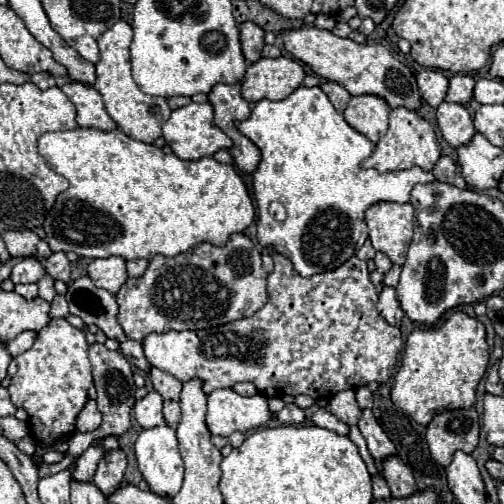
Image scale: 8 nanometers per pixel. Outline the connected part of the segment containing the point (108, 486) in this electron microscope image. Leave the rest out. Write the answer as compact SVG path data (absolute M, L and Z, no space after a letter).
M112 450L108 454L102 456L96 476L94 476L94 484L100 488L100 492L104 496L114 494L114 490L122 484L124 478L124 470L126 470L126 456L122 450Z

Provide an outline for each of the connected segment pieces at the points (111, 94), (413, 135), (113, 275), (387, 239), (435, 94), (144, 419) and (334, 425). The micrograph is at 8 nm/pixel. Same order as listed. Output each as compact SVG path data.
M126 20L116 22L98 38L100 62L96 64L94 88L102 94L110 118L118 124L118 128L124 134L140 142L154 142L156 138L162 136L162 126L170 118L170 108L166 104L166 98L148 96L134 82L130 74L130 42L132 42L132 28Z
M400 106L390 110L390 128L376 144L374 154L362 162L362 168L390 172L390 170L406 170L406 168L418 166L422 170L432 170L438 158L440 158L440 144L434 134L434 128L416 112Z
M108 256L108 258L92 260L92 262L88 264L88 276L90 276L90 280L92 280L92 284L94 284L96 288L104 288L104 290L108 290L110 294L116 294L116 292L120 290L120 286L124 284L124 280L128 278L124 264L126 264L126 260L120 258L120 256Z
M378 202L366 210L366 224L374 250L384 252L392 264L404 264L414 230L412 204Z
M424 68L416 74L418 80L418 88L422 98L432 106L440 106L446 98L448 92L448 78L444 76L442 70L434 70L434 68Z
M148 392L142 400L134 406L134 416L142 428L154 428L164 422L162 418L162 396L158 392Z
M320 408L318 412L314 412L312 422L314 422L316 426L320 426L320 428L334 430L334 432L340 434L340 436L348 436L348 432L350 432L350 428L348 428L346 424L342 424L340 420L336 420L336 416L332 416L328 410L322 410L322 408Z

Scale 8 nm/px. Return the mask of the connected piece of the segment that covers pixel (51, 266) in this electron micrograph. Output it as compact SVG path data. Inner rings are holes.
M56 252L52 254L46 262L44 262L46 274L50 274L54 280L62 280L62 282L70 282L70 262L66 258L64 252Z

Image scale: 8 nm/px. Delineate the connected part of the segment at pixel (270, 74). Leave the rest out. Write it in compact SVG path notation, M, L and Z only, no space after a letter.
M260 58L246 70L242 80L242 98L252 104L264 98L284 100L302 84L304 76L302 66L292 58Z

